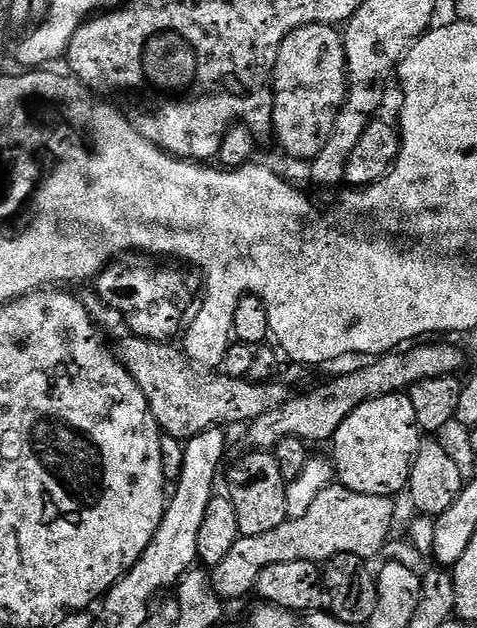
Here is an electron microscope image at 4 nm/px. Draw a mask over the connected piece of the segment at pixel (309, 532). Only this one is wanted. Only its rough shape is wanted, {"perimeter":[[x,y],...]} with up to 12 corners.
{"perimeter":[[332,484],[300,518],[242,536],[214,567],[223,600],[269,564],[371,560],[394,501]]}

